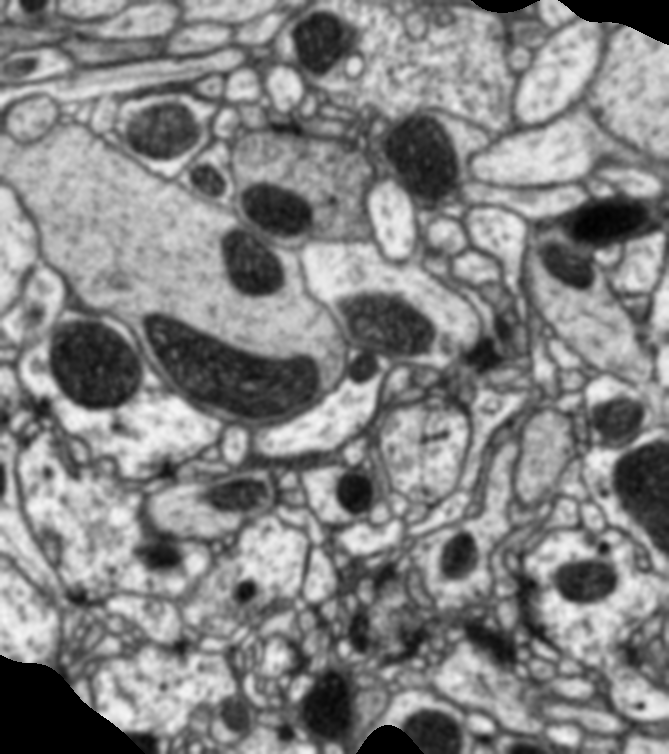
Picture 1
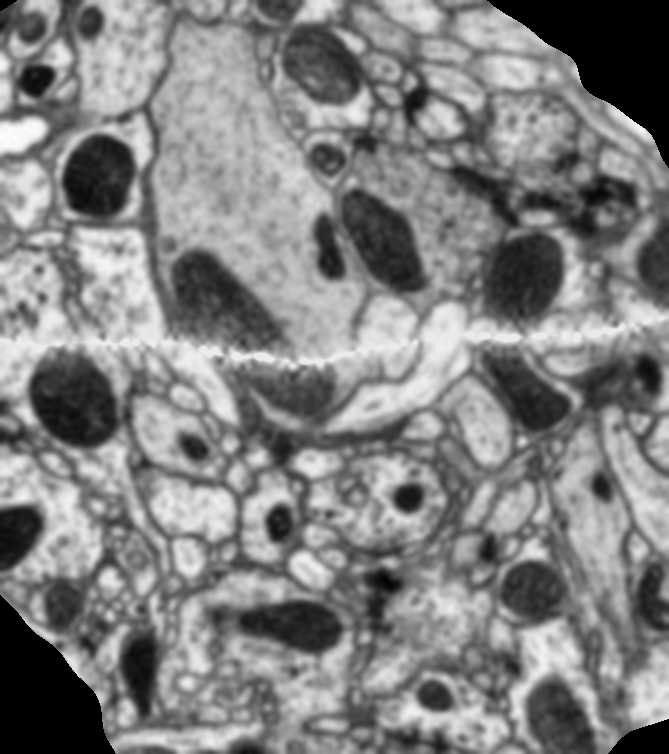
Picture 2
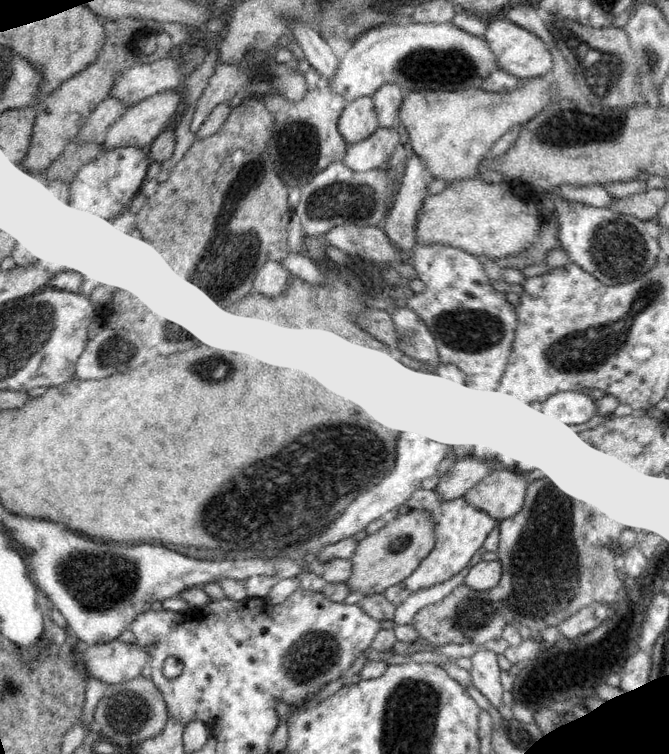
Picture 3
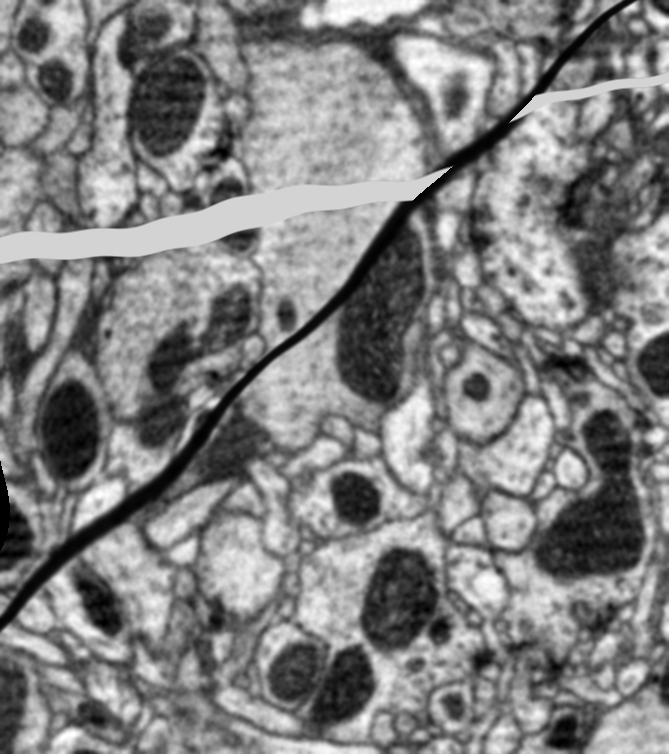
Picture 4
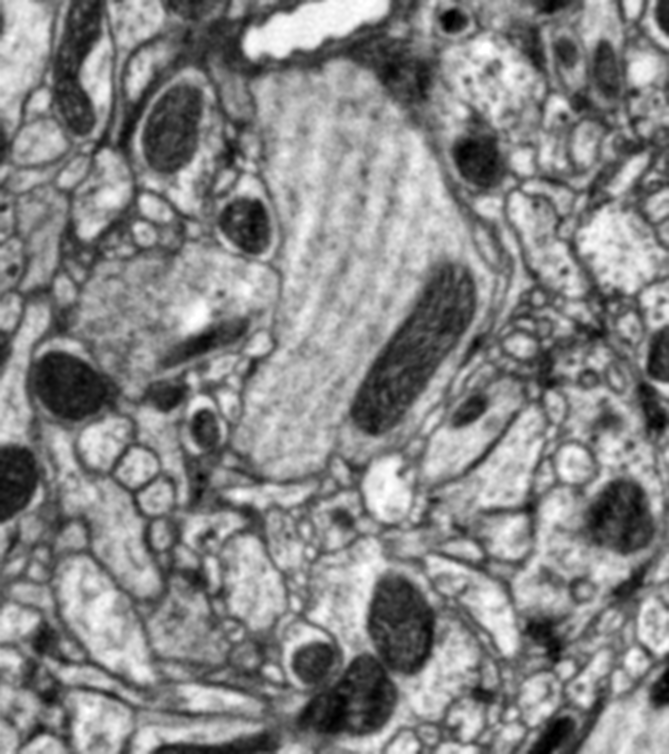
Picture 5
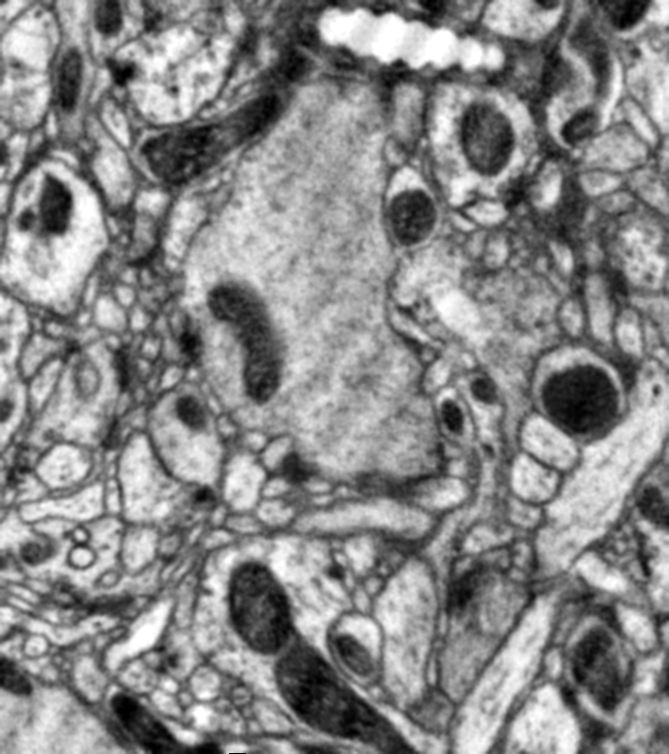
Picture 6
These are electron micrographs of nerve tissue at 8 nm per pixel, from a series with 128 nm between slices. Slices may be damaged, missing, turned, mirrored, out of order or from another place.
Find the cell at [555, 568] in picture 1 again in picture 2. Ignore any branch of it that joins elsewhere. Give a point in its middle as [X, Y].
[441, 708]

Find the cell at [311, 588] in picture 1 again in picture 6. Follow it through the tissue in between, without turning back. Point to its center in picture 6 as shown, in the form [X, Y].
[85, 506]

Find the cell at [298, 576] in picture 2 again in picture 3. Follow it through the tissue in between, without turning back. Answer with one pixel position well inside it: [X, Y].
[566, 407]

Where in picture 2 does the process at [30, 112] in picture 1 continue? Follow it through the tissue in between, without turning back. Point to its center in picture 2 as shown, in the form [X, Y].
[209, 0]

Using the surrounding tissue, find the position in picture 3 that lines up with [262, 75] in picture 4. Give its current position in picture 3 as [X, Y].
[8, 435]

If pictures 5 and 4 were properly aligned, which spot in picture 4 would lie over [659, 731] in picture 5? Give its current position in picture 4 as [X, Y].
[653, 749]

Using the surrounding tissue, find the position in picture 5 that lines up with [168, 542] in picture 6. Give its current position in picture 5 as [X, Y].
[482, 557]

